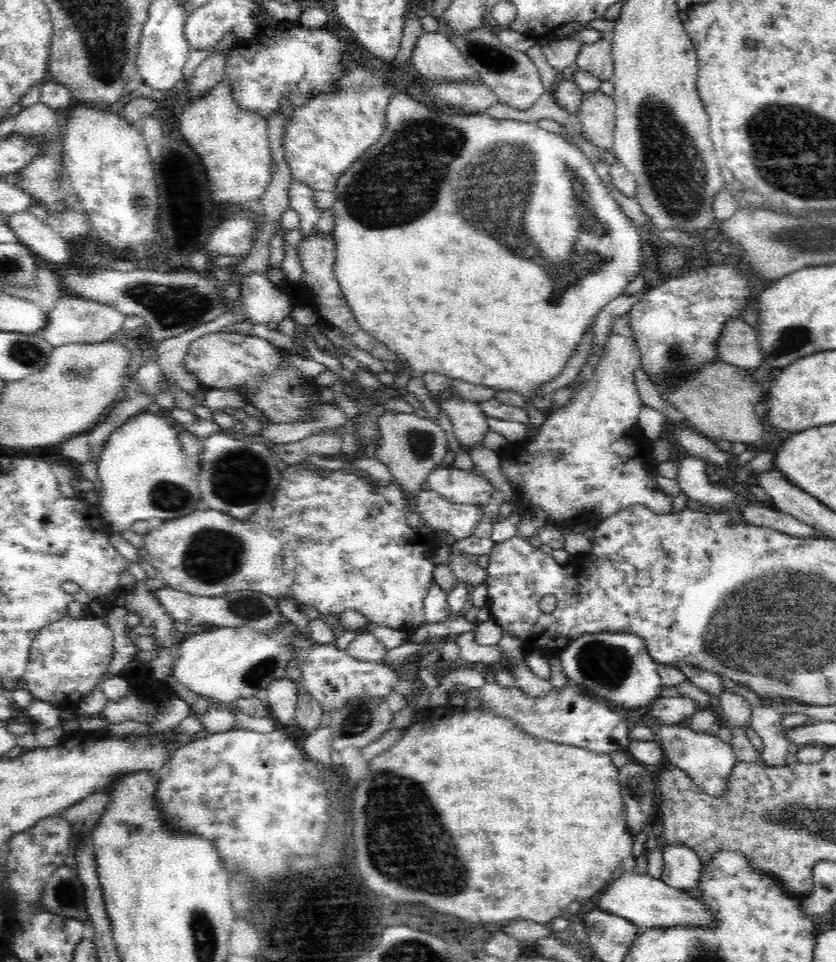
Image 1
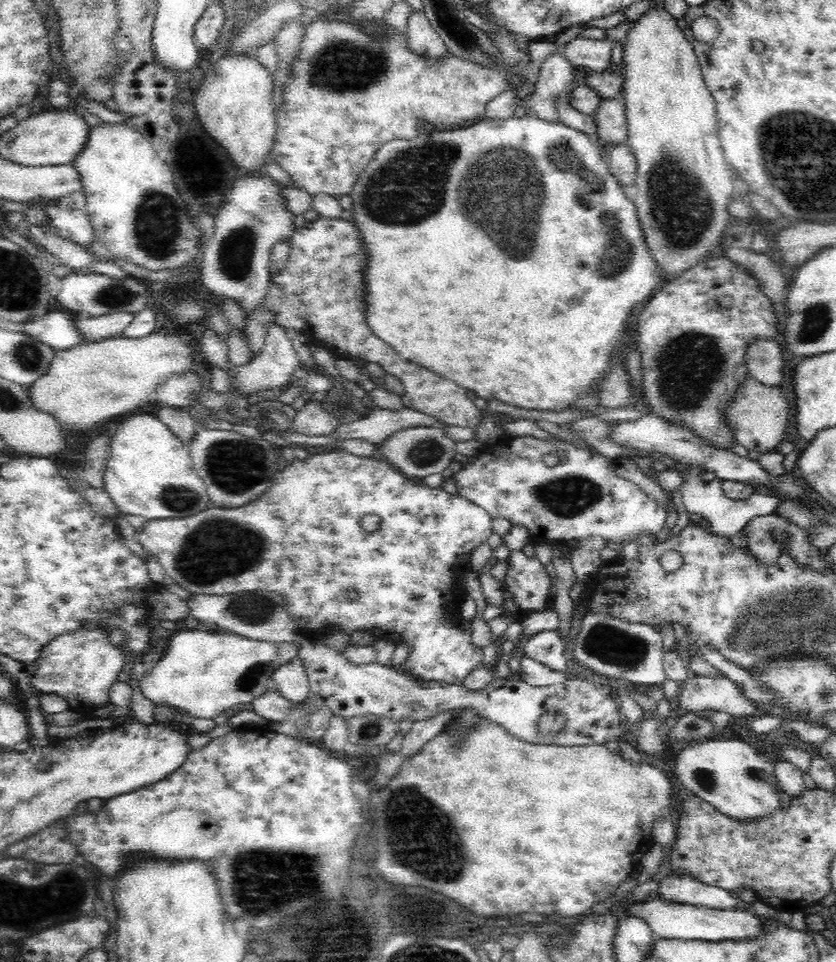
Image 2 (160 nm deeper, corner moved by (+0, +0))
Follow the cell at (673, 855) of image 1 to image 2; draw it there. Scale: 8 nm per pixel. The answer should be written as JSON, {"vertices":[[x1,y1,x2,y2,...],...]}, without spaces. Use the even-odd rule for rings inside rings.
{"vertices":[[673,873,659,882,658,894,666,902,707,906,720,910,739,908,738,895,704,884,695,878]]}

